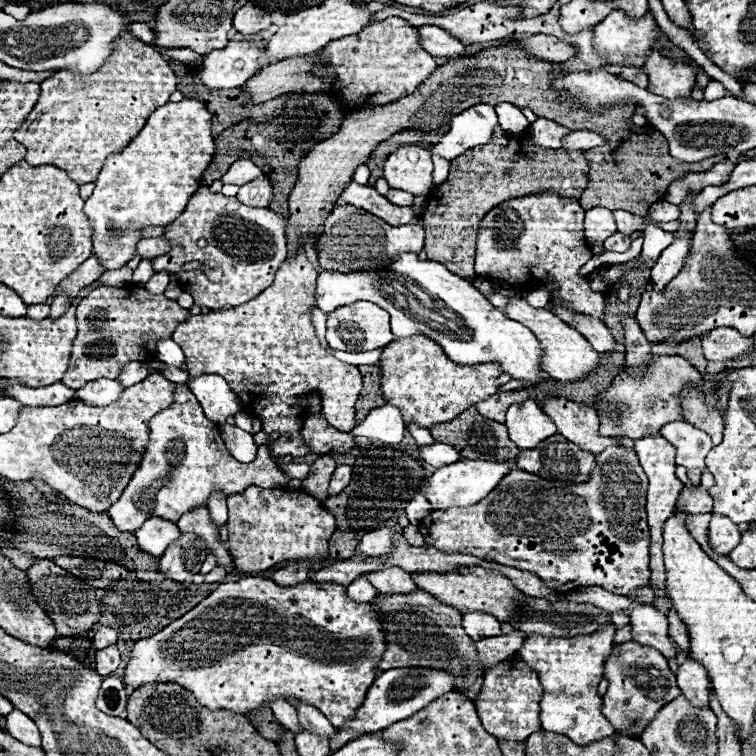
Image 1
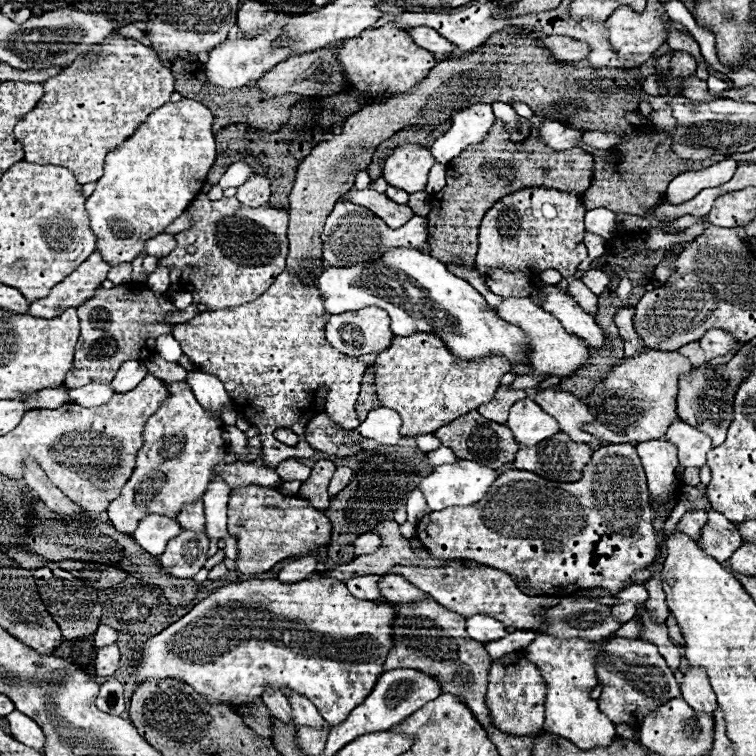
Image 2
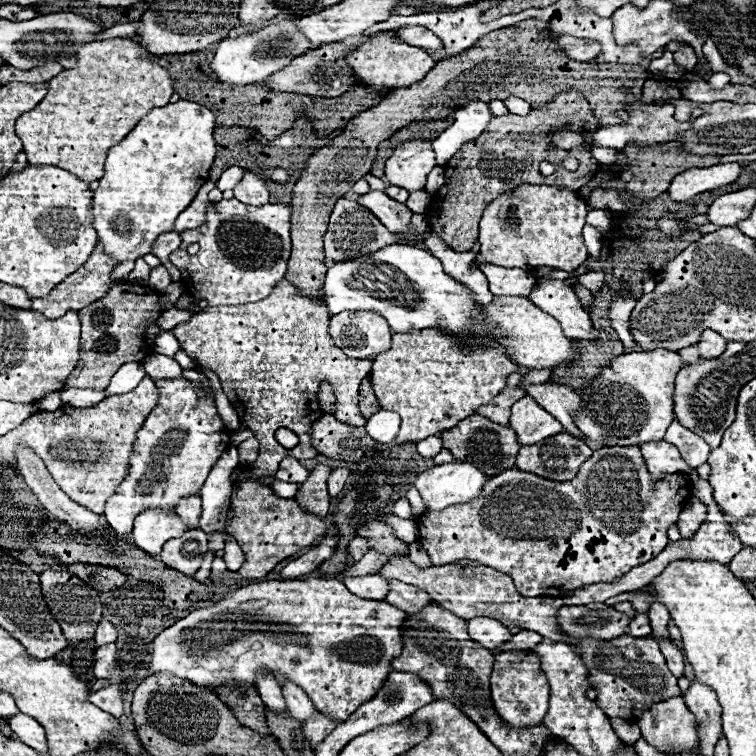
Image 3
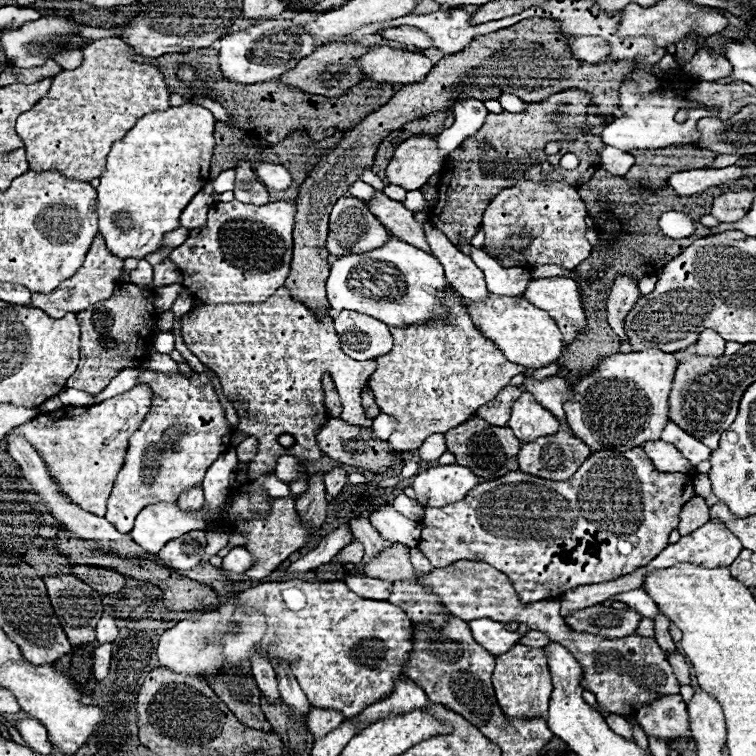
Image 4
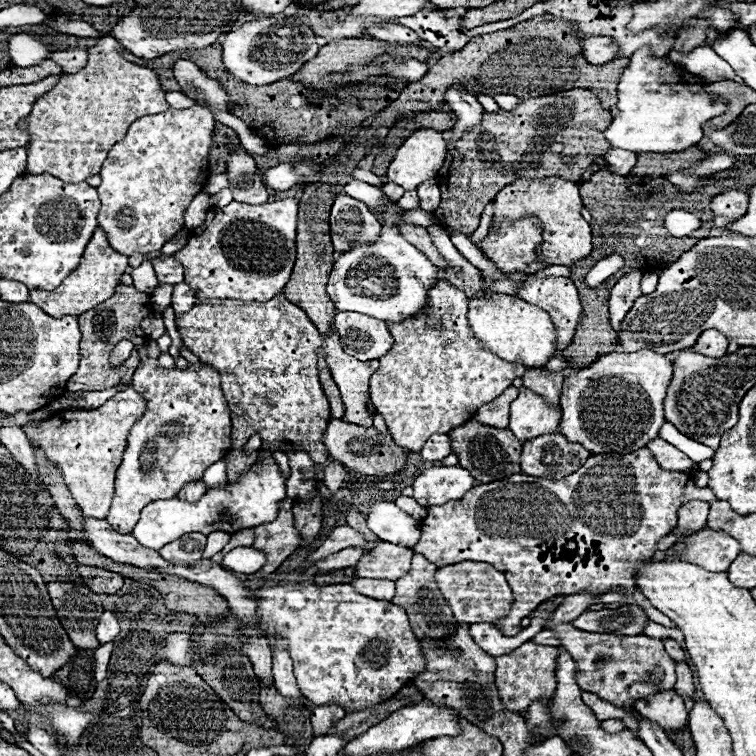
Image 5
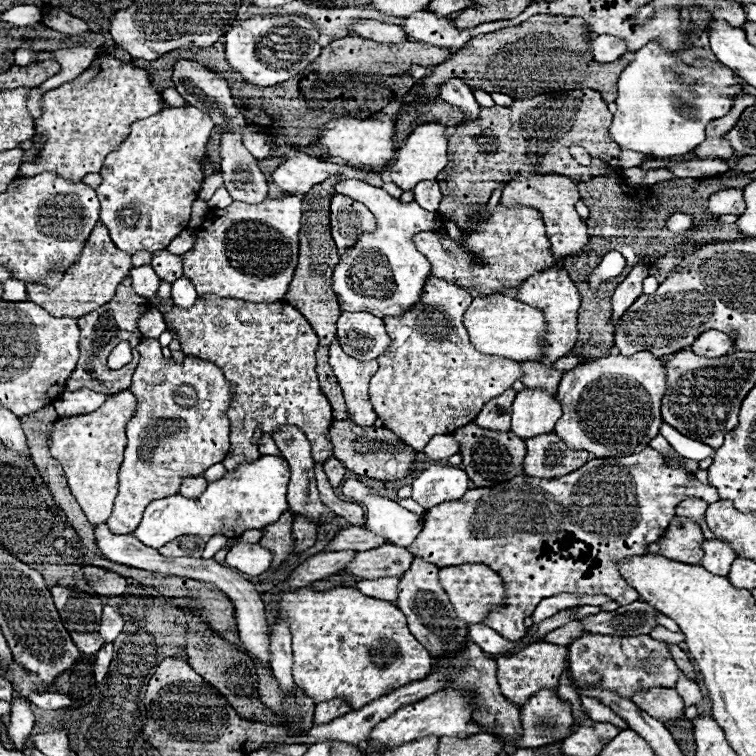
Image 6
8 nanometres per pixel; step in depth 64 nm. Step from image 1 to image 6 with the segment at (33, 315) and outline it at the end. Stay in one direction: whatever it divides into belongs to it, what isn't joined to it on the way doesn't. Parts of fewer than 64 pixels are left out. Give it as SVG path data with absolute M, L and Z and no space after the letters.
M98 222L88 242L84 244L84 250L76 266L72 266L68 274L64 274L60 284L52 290L48 290L46 286L26 286L28 300L32 300L34 304L38 304L40 308L44 308L48 314L56 318L62 318L62 316L80 318L90 310L96 310L102 304L110 302L116 292L116 286L120 286L122 280L130 274L130 268L132 268L130 256L124 254L122 250L116 250L116 246L112 246L112 240L108 238L108 230L104 230L104 224Z

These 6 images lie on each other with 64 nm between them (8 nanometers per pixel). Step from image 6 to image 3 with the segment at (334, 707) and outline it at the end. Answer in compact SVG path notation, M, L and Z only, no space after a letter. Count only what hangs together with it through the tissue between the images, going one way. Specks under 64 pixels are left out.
M316 712L316 718L304 722L302 732L304 732L306 740L310 742L310 746L316 748L328 736L328 732L332 732L334 728L336 728L336 722L332 722L330 718L324 718L324 714Z

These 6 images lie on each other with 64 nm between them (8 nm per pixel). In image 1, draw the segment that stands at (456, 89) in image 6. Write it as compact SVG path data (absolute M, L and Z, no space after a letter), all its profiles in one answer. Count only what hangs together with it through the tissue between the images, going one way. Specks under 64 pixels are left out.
M476 104L458 116L452 118L448 134L432 148L432 154L440 154L446 160L452 160L474 146L490 142L498 118L494 106Z

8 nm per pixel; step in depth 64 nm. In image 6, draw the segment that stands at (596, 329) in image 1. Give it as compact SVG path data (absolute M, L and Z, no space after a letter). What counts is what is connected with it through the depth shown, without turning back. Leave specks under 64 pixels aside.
M548 268L542 272L536 272L534 276L526 278L522 282L522 286L516 290L516 300L530 304L534 308L540 308L546 316L548 322L548 334L546 334L546 350L544 356L554 362L562 356L568 356L568 352L574 348L576 338L578 338L578 328L576 328L576 314L580 308L580 296L574 288L574 282L570 280L566 270L556 270L556 268Z

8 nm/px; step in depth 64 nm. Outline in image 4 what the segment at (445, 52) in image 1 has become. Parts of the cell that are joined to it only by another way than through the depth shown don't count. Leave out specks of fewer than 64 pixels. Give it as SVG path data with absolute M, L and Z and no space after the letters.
M398 26L398 28L386 28L380 32L382 38L386 40L392 40L392 42L398 42L402 46L408 46L408 48L420 48L420 50L426 50L426 48L434 48L434 42L432 38L414 28L414 26Z

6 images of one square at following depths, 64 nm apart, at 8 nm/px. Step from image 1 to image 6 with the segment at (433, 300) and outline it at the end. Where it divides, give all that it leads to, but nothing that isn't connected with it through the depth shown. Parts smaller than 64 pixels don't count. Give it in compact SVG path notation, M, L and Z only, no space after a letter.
M342 180L336 184L336 192L364 202L378 222L378 228L372 234L364 234L356 246L348 248L334 268L332 290L338 296L340 310L368 312L378 318L404 314L420 300L422 288L432 276L432 266L416 250L412 234L422 230L436 230L438 214L420 208L416 202L402 204L386 190L370 186L362 180Z

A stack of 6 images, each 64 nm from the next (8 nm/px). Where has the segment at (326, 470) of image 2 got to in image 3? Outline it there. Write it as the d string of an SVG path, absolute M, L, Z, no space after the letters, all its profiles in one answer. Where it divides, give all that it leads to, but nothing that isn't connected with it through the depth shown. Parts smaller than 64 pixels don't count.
M318 464L296 494L296 502L300 502L304 510L312 510L312 514L320 514L320 518L328 514L328 506L330 506L330 496L326 488L330 472L332 472L330 466Z

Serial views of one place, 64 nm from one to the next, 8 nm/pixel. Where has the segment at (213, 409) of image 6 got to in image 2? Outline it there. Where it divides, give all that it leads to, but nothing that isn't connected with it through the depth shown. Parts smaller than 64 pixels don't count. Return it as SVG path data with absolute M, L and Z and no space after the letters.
M168 382L168 400L148 418L144 446L136 456L136 466L120 496L108 506L108 520L114 528L132 534L146 514L176 518L182 506L202 500L214 476L220 476L230 490L252 484L254 464L246 470L238 462L226 462L227 445L222 438L222 420L208 414L194 398L186 382Z

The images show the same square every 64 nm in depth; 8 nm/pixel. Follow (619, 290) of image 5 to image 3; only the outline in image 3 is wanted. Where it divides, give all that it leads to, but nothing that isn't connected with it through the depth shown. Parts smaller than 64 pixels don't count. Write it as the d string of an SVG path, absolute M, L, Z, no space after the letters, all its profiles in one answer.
M616 296L612 300L610 314L608 314L610 322L612 322L612 328L618 332L620 340L622 340L622 344L628 352L632 352L634 346L636 346L636 342L630 334L630 314L632 314L634 306L636 306L636 300L632 296Z

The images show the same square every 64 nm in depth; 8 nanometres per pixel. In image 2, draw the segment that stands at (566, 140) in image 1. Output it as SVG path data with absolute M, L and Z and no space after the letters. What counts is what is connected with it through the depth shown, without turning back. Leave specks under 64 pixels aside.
M584 132L582 134L582 144L590 146L590 148L598 148L598 150L608 150L610 146L616 146L620 142L620 136L614 132Z

